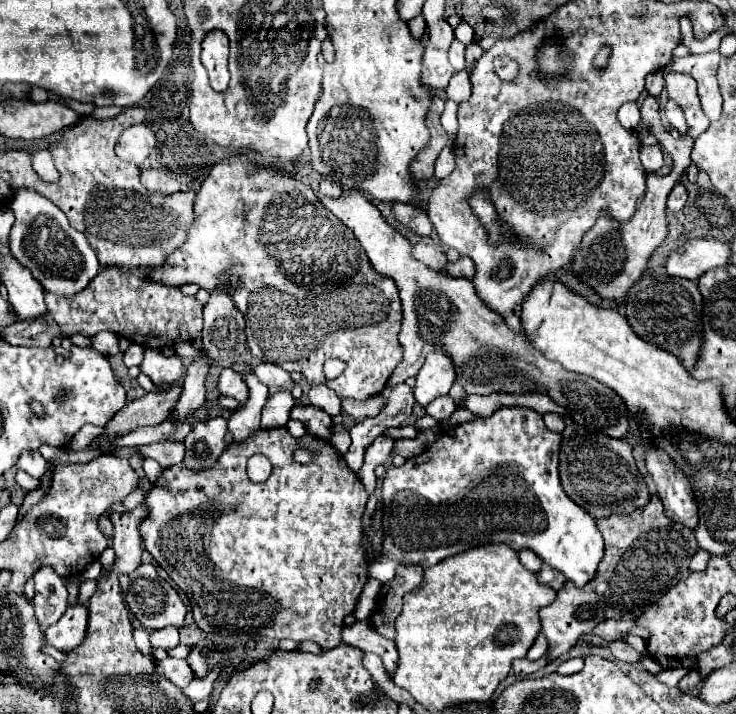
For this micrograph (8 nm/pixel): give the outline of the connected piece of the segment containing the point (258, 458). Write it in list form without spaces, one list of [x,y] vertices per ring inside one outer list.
[[[261,454],[251,456],[247,461],[248,477],[256,483],[265,481],[272,471],[270,461]]]

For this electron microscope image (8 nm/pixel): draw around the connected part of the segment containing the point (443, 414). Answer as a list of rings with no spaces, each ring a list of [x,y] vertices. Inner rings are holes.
[[[449,395],[437,397],[435,401],[431,401],[431,403],[425,407],[427,415],[431,415],[431,417],[437,419],[437,421],[447,421],[455,409],[457,409],[457,405],[455,405],[455,401],[453,401]]]

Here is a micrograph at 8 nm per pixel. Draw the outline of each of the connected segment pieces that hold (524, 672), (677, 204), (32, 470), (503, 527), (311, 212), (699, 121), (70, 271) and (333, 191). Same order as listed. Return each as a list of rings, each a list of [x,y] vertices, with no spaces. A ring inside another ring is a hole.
[[[547,655],[541,657],[541,659],[537,659],[537,661],[531,661],[531,659],[527,659],[527,657],[525,657],[525,659],[515,659],[515,663],[513,663],[513,673],[515,673],[519,679],[523,679],[523,677],[535,673],[537,669],[545,667],[547,661],[549,661]]]
[[[679,181],[679,183],[673,187],[673,191],[669,193],[669,199],[667,199],[667,207],[669,207],[671,211],[679,211],[679,209],[683,209],[685,201],[687,201],[687,191],[685,191],[683,183]]]
[[[25,451],[19,461],[17,461],[17,469],[23,469],[25,473],[29,473],[31,477],[39,479],[45,473],[45,459],[39,451]]]
[[[501,407],[497,409],[491,417],[485,419],[473,419],[467,423],[461,423],[457,427],[447,427],[443,433],[439,433],[437,441],[421,455],[407,459],[405,465],[401,467],[389,467],[383,479],[383,531],[385,531],[385,543],[383,543],[383,555],[377,563],[371,563],[369,575],[379,579],[381,583],[387,583],[395,577],[395,571],[399,567],[423,567],[429,569],[431,565],[443,561],[445,557],[457,555],[461,551],[473,549],[473,547],[481,547],[481,545],[489,545],[489,543],[505,543],[515,551],[523,551],[523,549],[531,549],[535,551],[547,565],[551,565],[553,569],[559,569],[569,581],[573,581],[577,587],[585,585],[589,579],[593,579],[597,565],[603,557],[603,537],[595,525],[595,519],[591,515],[587,515],[587,511],[583,511],[583,507],[579,507],[575,501],[571,501],[567,497],[567,493],[561,487],[561,479],[559,479],[559,445],[561,445],[561,435],[553,433],[545,427],[543,423],[543,415],[529,409],[529,407]]]
[[[235,155],[215,163],[195,199],[195,219],[187,231],[187,241],[167,257],[167,265],[149,277],[165,285],[197,283],[201,289],[215,289],[223,279],[231,279],[231,299],[245,317],[247,345],[253,357],[275,363],[285,371],[299,371],[309,385],[323,383],[339,397],[369,399],[385,387],[393,369],[401,363],[399,345],[401,303],[395,281],[379,275],[363,253],[355,235],[323,207],[311,185],[297,181],[281,167],[263,167],[249,155]],[[337,357],[347,363],[345,371],[327,381],[323,363]]]
[[[669,73],[665,75],[665,89],[669,99],[673,99],[683,109],[689,135],[699,137],[709,127],[709,119],[703,115],[703,109],[697,97],[695,79],[691,79],[691,75],[685,75],[685,73]]]
[[[19,189],[11,203],[11,211],[15,213],[15,223],[9,235],[9,251],[47,291],[73,297],[99,273],[101,265],[87,237],[75,231],[65,213],[49,199],[31,189]]]
[[[323,179],[319,183],[319,195],[325,195],[325,197],[341,197],[341,187],[335,185],[331,179]]]

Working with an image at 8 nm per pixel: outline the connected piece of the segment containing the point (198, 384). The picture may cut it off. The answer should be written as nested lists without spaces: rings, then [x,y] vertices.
[[[197,359],[189,365],[183,385],[181,385],[181,395],[173,407],[173,421],[185,421],[189,419],[203,403],[205,403],[205,375],[209,371],[209,363],[207,359]]]

